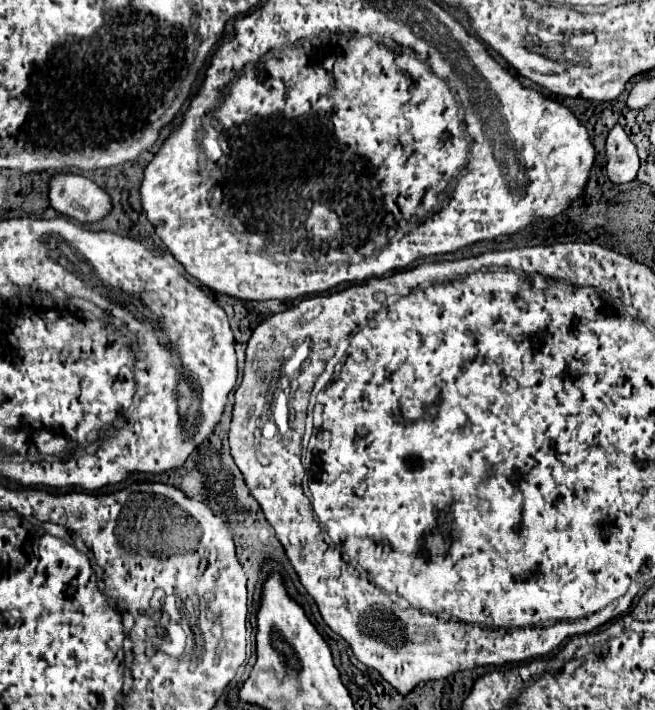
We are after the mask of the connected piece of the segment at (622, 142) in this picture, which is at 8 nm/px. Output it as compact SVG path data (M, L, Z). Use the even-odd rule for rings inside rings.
M615 124L607 136L607 176L615 184L631 182L639 170L639 156L635 144L625 130Z

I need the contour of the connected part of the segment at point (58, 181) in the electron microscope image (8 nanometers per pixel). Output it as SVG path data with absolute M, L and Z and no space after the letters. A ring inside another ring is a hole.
M61 174L51 180L49 200L59 214L81 224L99 222L113 210L111 196L103 188L89 178L73 174Z

